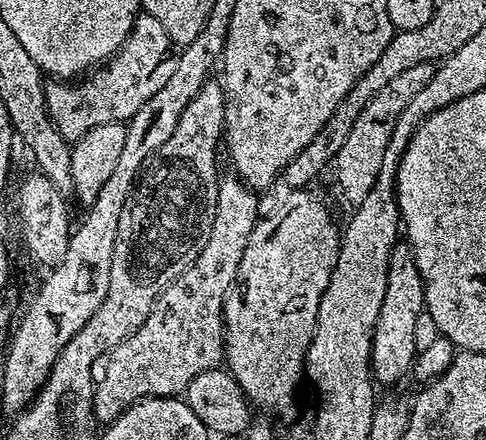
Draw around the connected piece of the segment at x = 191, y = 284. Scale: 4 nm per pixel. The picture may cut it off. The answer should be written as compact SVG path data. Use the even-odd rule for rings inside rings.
M228 174L221 179L218 186L218 202L214 210L214 226L210 230L210 238L206 238L206 246L202 246L202 254L194 258L194 262L174 282L170 282L162 290L162 294L154 302L146 322L130 334L118 346L106 350L92 367L92 383L106 388L106 400L112 404L112 414L117 420L131 404L143 400L145 396L179 397L186 386L198 378L206 370L217 367L224 359L224 299L232 285L236 283L236 272L240 269L242 254L246 250L246 242L254 230L257 219L258 196L243 180Z

